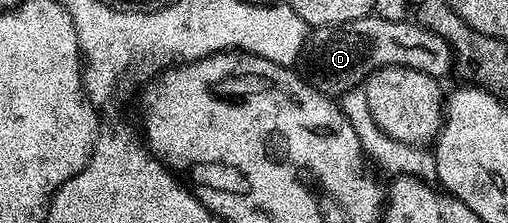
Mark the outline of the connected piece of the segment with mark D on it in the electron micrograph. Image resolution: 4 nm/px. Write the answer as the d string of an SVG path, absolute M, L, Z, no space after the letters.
M376 19L374 23L368 26L367 32L359 28L363 26L328 28L320 31L316 40L314 37L310 41L305 52L308 72L306 75L326 96L339 98L342 92L347 92L350 88L358 89L372 72L382 67L412 68L436 78L444 78L443 76L453 72L455 54L451 51L449 42L445 42L445 38L425 30L410 19Z

